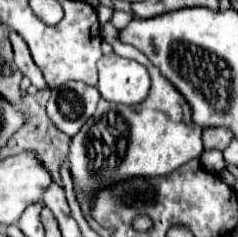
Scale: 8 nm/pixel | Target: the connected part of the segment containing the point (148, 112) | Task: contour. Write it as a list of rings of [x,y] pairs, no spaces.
[[[110,22],[101,26],[101,35],[117,55],[135,60],[148,69],[152,87],[148,97],[136,105],[116,105],[100,99],[92,119],[88,119],[88,123],[72,137],[68,161],[76,183],[76,195],[84,213],[90,213],[88,199],[92,199],[92,193],[96,193],[100,187],[112,185],[128,177],[168,175],[182,163],[200,157],[204,151],[202,127],[192,121],[192,109],[184,95],[176,91],[176,87],[168,79],[162,77],[162,73],[142,52],[122,43],[118,37],[118,30]]]

